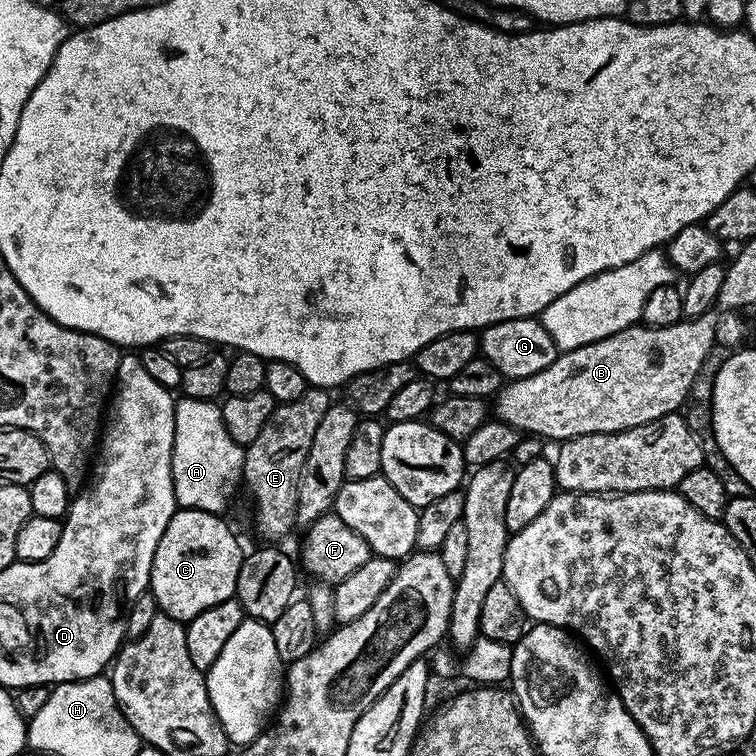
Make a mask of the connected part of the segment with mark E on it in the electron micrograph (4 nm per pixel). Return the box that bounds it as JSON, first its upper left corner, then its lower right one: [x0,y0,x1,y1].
[242,386,334,541]

